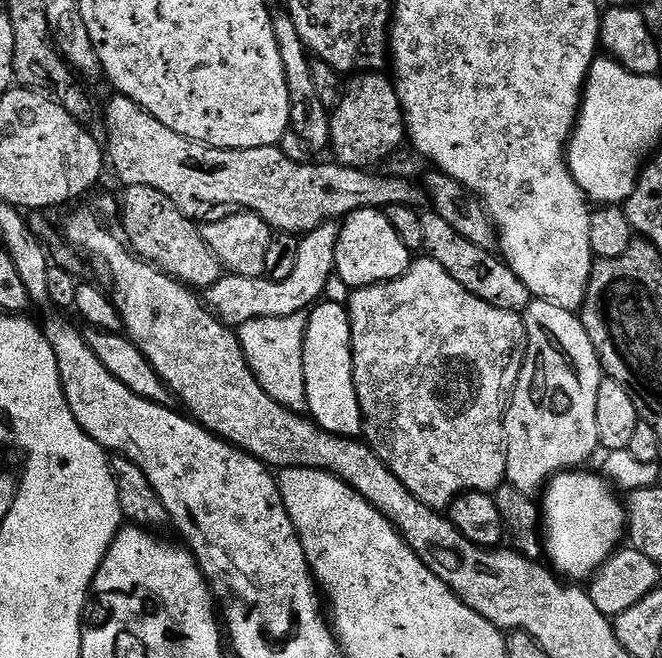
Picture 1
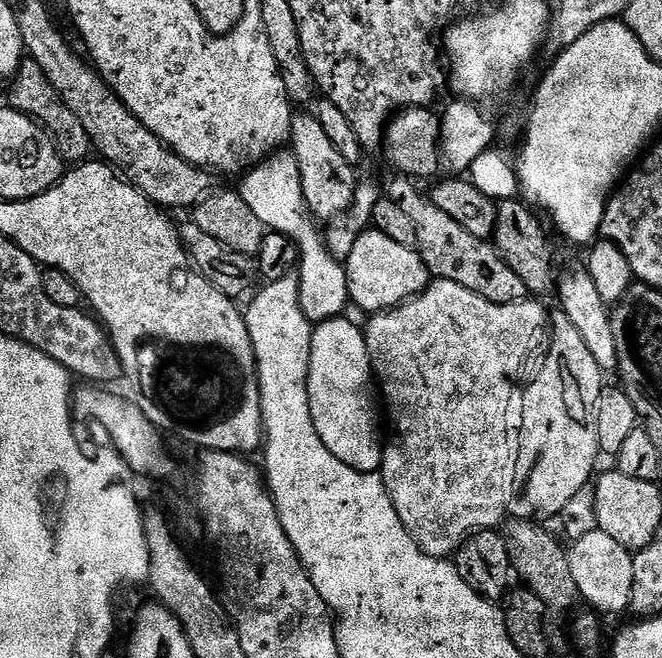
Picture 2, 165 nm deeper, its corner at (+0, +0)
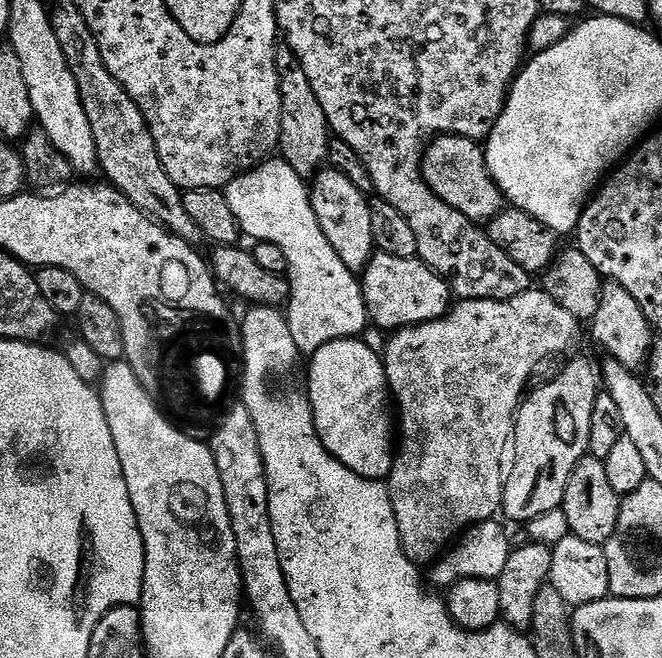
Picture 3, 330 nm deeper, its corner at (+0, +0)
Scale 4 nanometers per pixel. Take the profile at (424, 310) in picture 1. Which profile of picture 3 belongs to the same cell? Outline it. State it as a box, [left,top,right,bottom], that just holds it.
[382,290,582,566]

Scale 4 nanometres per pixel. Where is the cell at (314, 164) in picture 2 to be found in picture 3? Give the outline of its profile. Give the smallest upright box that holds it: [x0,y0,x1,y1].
[311,166,376,274]

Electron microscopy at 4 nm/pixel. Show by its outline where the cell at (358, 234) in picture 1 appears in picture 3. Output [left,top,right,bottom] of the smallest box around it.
[362,252,454,334]

